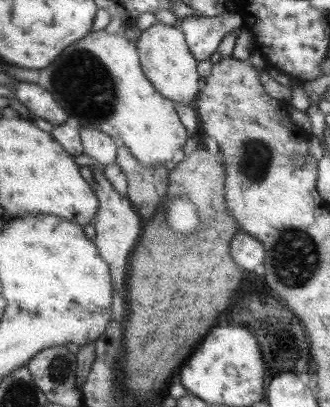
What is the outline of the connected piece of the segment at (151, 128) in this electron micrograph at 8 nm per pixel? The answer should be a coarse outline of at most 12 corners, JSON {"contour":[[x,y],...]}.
{"contour":[[88,33],[18,82],[142,167],[184,147],[134,37]]}

